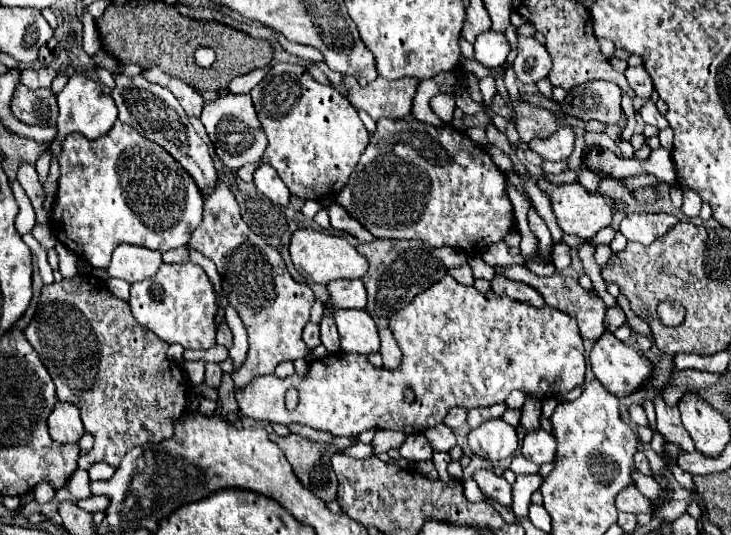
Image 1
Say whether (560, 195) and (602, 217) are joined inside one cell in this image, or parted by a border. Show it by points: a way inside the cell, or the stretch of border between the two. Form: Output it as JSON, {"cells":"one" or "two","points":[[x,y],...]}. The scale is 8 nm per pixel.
{"cells":"one","points":[[565,192],[591,207]]}

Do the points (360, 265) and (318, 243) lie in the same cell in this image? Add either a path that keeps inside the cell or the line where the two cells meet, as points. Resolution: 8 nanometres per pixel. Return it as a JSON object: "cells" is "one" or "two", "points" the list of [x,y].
{"cells":"one","points":[[338,259]]}

